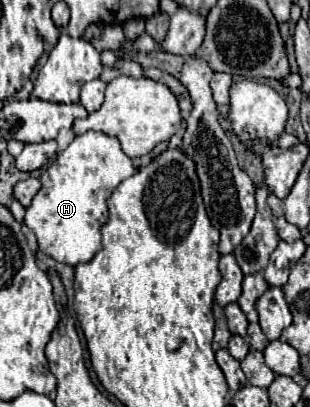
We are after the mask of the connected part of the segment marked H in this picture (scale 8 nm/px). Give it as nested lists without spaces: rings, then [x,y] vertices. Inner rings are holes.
[[[87,131],[61,151],[41,175],[41,189],[27,207],[25,225],[33,229],[39,249],[55,261],[75,267],[89,261],[101,249],[101,225],[107,221],[107,197],[137,169],[119,145],[119,139]]]

